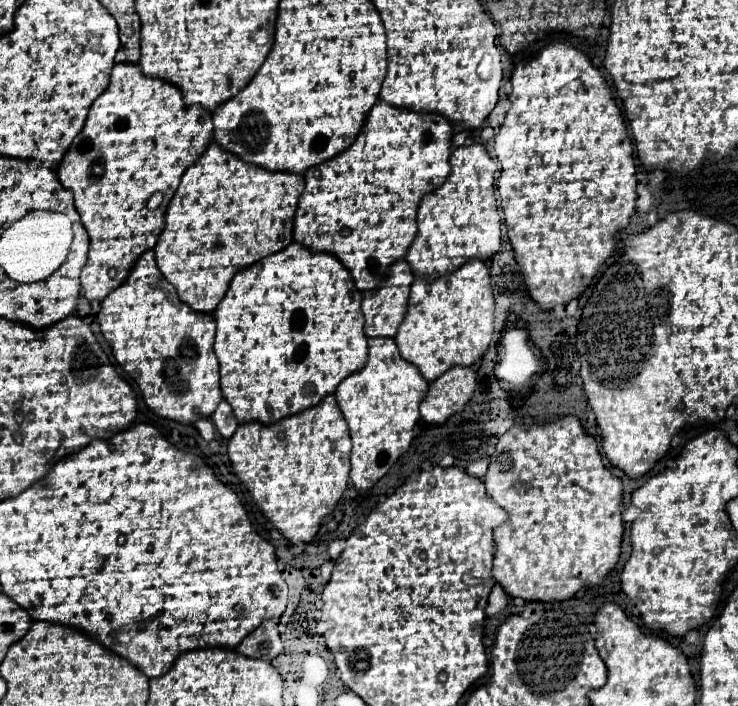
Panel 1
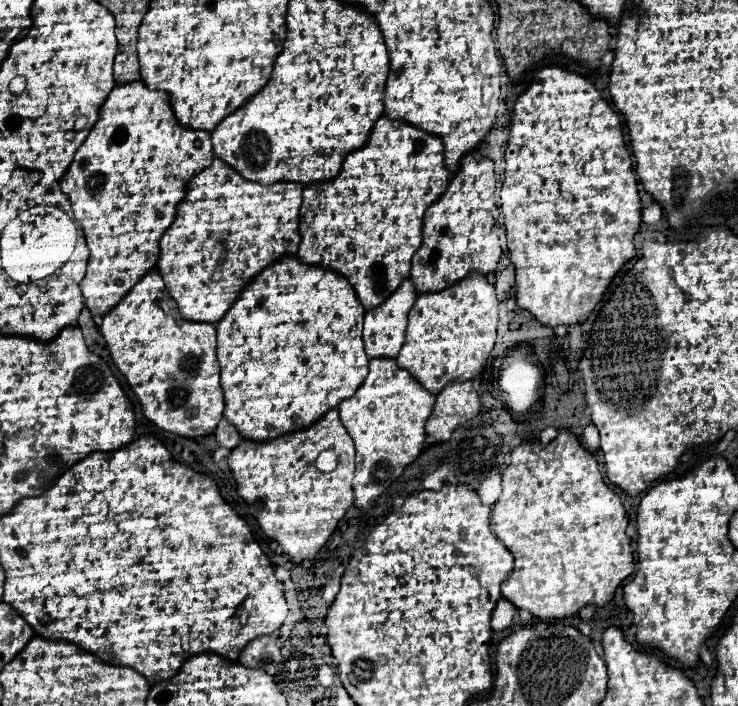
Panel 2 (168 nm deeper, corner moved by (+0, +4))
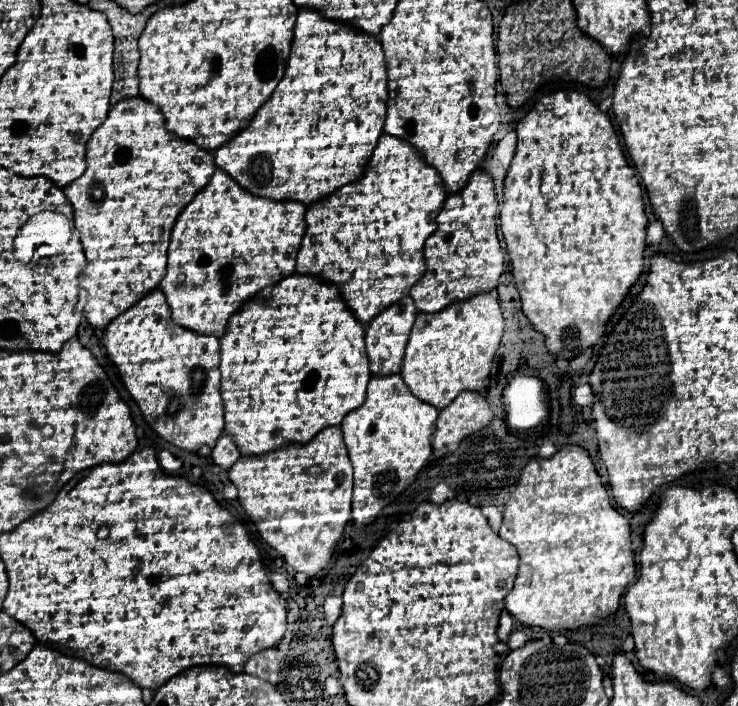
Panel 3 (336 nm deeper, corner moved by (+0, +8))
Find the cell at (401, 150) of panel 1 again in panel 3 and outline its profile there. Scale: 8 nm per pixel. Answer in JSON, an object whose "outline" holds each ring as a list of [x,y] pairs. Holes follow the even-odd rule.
{"outline":[[[382,134],[370,162],[366,164],[364,176],[358,182],[342,186],[328,198],[308,206],[308,228],[296,258],[296,272],[318,276],[322,282],[338,286],[348,310],[352,310],[356,320],[366,326],[382,310],[408,296],[410,288],[424,276],[424,242],[438,228],[436,216],[432,214],[442,210],[444,200],[446,190],[436,170],[432,170],[432,166],[428,166],[420,154],[408,146],[408,142],[402,138],[392,138],[390,134]]]}

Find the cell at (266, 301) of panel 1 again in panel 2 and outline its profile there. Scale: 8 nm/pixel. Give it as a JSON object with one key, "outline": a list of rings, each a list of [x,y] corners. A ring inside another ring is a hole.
{"outline":[[[284,256],[280,260],[276,260],[274,264],[270,264],[268,268],[264,268],[256,278],[252,278],[244,290],[240,290],[238,298],[234,300],[234,304],[228,308],[228,312],[222,316],[222,320],[216,324],[218,330],[218,362],[220,362],[220,384],[224,390],[224,400],[226,400],[226,408],[224,408],[224,416],[230,420],[230,424],[234,424],[240,432],[242,438],[250,438],[250,440],[272,440],[278,438],[286,432],[310,426],[312,422],[316,422],[320,416],[326,414],[328,408],[338,406],[344,398],[350,398],[358,386],[364,382],[366,374],[368,374],[368,356],[364,352],[364,342],[362,339],[364,321],[364,306],[356,300],[356,292],[352,290],[350,282],[340,276],[334,270],[328,270],[320,264],[304,264],[298,260],[298,256]]]}

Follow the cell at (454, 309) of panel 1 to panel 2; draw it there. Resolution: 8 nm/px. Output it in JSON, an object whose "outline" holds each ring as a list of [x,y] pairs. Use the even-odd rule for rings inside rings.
{"outline":[[[480,272],[432,294],[418,294],[406,328],[406,342],[396,358],[428,392],[438,394],[452,380],[472,380],[480,374],[496,340],[498,300],[494,286]]]}

